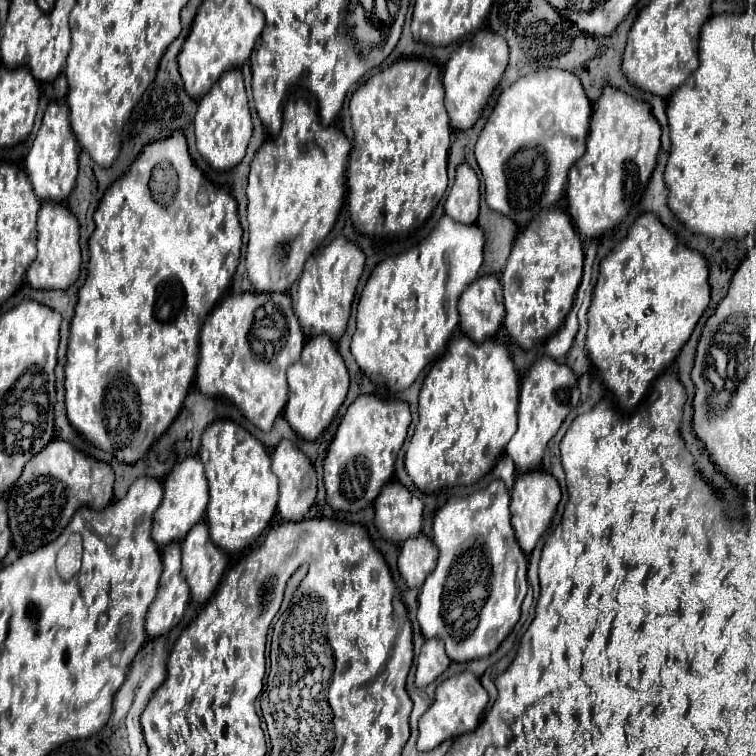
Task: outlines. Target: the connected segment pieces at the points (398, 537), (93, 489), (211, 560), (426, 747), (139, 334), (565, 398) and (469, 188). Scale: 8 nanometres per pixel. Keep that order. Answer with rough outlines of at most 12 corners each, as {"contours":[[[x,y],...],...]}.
{"contours":[[[390,481],[374,503],[374,525],[392,543],[422,531],[422,501]],[[50,441],[8,495],[14,547],[112,503],[114,471]],[[196,523],[182,541],[182,571],[204,605],[224,575],[224,551]],[[462,671],[436,687],[418,751],[478,727],[488,693]],[[184,133],[104,193],[64,407],[134,465],[242,247]],[[538,359],[520,387],[506,455],[538,471],[548,441],[578,405],[574,371]],[[464,163],[444,203],[464,225],[478,219],[480,181]]]}

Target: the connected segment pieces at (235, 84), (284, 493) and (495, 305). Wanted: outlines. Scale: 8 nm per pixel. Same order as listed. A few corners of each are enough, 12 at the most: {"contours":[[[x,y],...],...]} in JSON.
{"contours":[[[242,73],[198,101],[196,147],[218,171],[244,159],[252,117]],[[288,439],[272,453],[278,513],[300,521],[316,499],[316,471]],[[476,279],[460,295],[460,329],[476,343],[504,319],[500,279]]]}

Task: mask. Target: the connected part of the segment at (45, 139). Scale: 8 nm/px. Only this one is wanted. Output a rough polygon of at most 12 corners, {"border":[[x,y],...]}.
{"border":[[52,101],[26,155],[40,201],[66,203],[78,143],[66,101]]}

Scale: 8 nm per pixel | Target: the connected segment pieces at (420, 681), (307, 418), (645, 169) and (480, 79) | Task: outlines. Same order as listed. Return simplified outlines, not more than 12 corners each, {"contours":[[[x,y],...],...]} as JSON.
{"contours":[[[444,641],[422,645],[416,685],[426,687],[450,665]],[[328,335],[306,341],[288,367],[284,417],[316,441],[348,393]],[[606,87],[568,173],[582,237],[618,227],[660,151],[650,107]],[[482,29],[444,69],[450,127],[470,129],[508,65],[508,43]]]}

